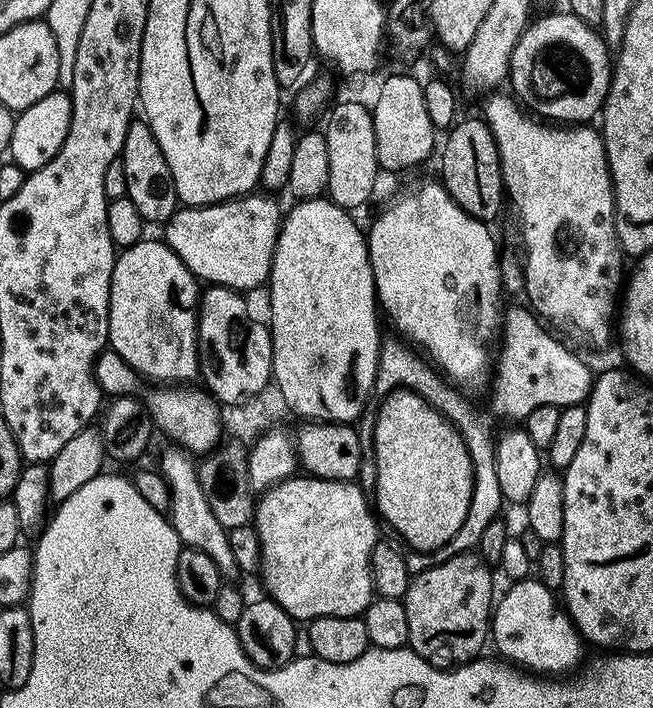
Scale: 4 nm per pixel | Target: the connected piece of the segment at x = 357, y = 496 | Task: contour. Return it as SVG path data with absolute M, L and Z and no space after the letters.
M297 474L291 480L283 480L281 484L273 484L271 488L263 493L264 496L255 501L254 504L254 527L256 526L256 540L260 543L260 576L264 579L264 588L267 599L272 600L286 614L290 614L297 622L309 622L318 619L319 616L357 616L363 613L368 603L374 598L372 586L372 571L370 570L370 554L372 547L376 545L378 533L376 533L377 517L370 507L370 500L364 497L364 492L359 488L359 483L347 480L319 480L316 476Z

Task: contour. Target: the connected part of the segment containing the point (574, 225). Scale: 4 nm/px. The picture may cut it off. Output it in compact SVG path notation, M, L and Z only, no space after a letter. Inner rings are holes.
M496 95L487 97L489 100L484 104L482 119L494 134L506 196L511 207L512 204L516 207L516 216L520 219L527 303L541 321L557 324L562 331L569 332L574 339L592 348L604 348L608 339L614 336L614 317L622 292L620 267L626 261L616 236L616 199L612 193L612 175L604 138L592 126L553 126L541 122L529 115L512 96L513 101L508 96Z

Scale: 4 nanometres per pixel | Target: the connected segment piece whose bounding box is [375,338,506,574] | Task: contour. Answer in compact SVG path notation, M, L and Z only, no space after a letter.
M385 339L381 343L375 391L380 394L387 394L396 389L408 389L411 392L416 392L428 404L431 404L445 419L451 421L457 431L460 432L460 436L464 439L469 450L474 474L473 496L469 513L466 514L466 520L459 527L458 532L440 549L434 549L430 554L421 554L416 551L407 553L406 566L415 574L427 568L433 568L434 565L446 562L463 552L473 551L482 538L482 534L485 533L486 526L497 520L501 515L499 513L500 507L505 507L506 501L498 482L496 440L494 439L494 432L492 436L491 422L482 413L476 412L475 406L464 397L467 395L453 387L415 347L409 346L403 339L395 339Z

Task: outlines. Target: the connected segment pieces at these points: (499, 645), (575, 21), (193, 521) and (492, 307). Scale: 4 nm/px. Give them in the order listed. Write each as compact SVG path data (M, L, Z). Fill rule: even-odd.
M539 578L517 580L511 585L512 589L504 597L497 599L490 621L490 640L501 657L521 669L532 674L568 674L573 671L572 667L580 660L580 644L582 637L576 630L576 625L569 618L567 611L554 597L553 589Z
M562 10L561 12L562 13L560 14L550 14L538 20L536 18L534 21L529 23L528 27L521 35L521 38L519 38L518 42L515 44L515 48L513 48L510 60L508 82L509 84L511 83L513 88L518 92L519 95L517 94L517 97L519 98L519 101L523 105L526 105L533 113L538 112L536 113L537 115L562 124L588 124L592 122L591 119L595 115L597 117L601 113L601 110L604 107L605 96L609 93L609 86L612 81L612 70L614 67L612 52L606 45L602 34L597 29L590 27L588 24L582 22L582 20L576 15L566 10Z
M165 443L165 448L160 452L160 464L158 471L164 475L170 490L172 507L170 519L174 530L178 534L181 545L185 548L197 548L202 554L207 554L218 566L221 577L228 582L239 581L240 568L236 565L236 552L232 549L233 538L230 532L214 518L210 505L202 492L201 483L198 480L197 461L193 453L187 452L179 444Z
M435 183L406 193L373 222L372 229L369 227L366 232L368 257L383 315L388 315L401 332L397 333L415 345L453 385L469 390L485 385L490 378L490 356L488 360L484 343L497 335L502 324L500 260L496 257L496 240L488 233L489 225L466 214L450 198L443 183Z

